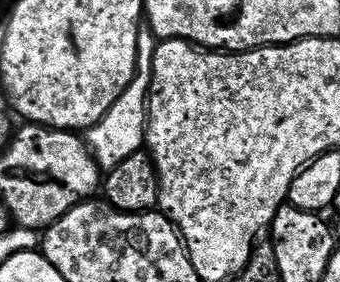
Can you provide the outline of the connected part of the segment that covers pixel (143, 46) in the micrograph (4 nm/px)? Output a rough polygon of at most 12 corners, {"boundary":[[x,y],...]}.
{"boundary":[[138,32],[138,71],[84,141],[108,172],[139,153],[156,39]]}

